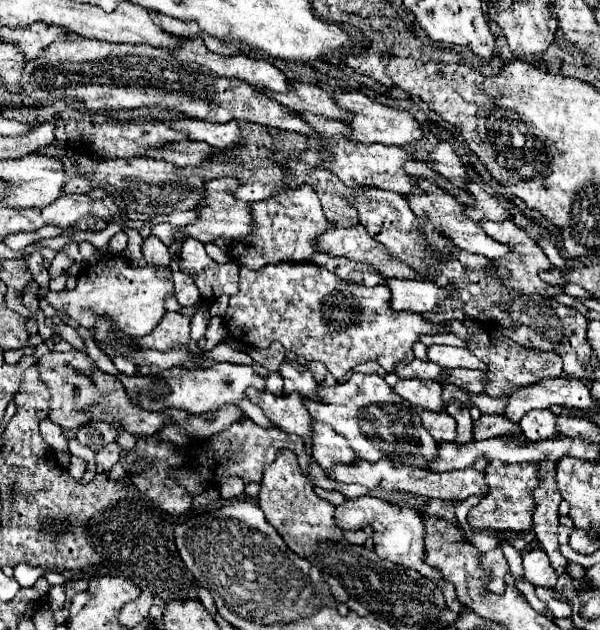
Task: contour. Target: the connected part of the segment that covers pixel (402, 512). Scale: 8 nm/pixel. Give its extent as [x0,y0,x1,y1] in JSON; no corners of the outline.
[334,495,462,613]

